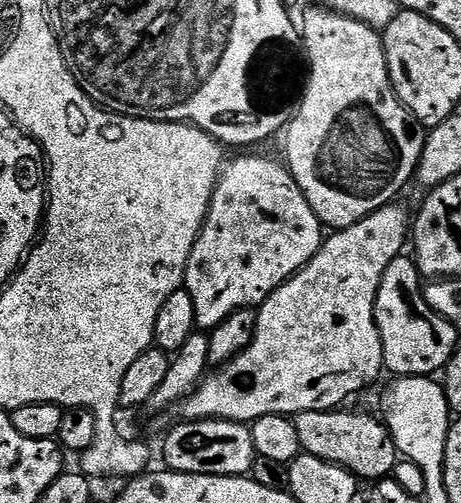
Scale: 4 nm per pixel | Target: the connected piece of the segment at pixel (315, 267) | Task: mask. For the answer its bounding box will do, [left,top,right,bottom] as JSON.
[180,202,412,422]

